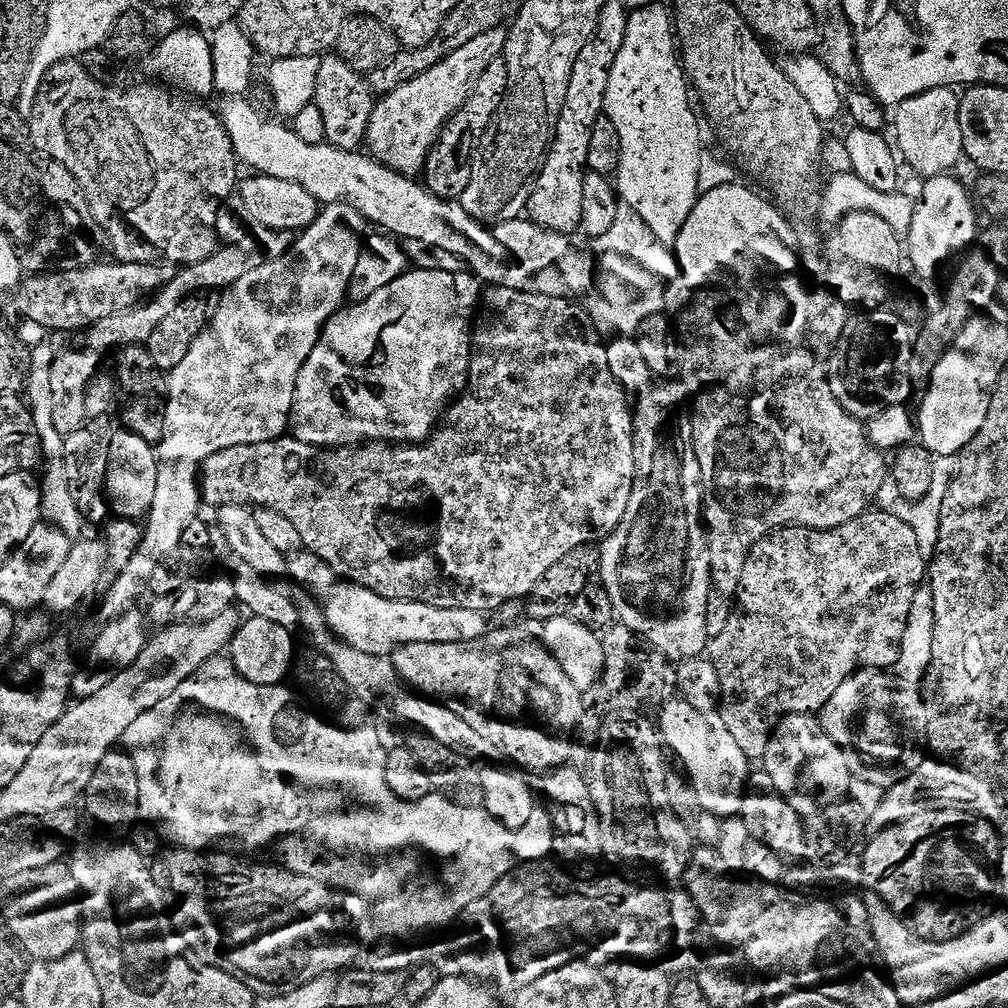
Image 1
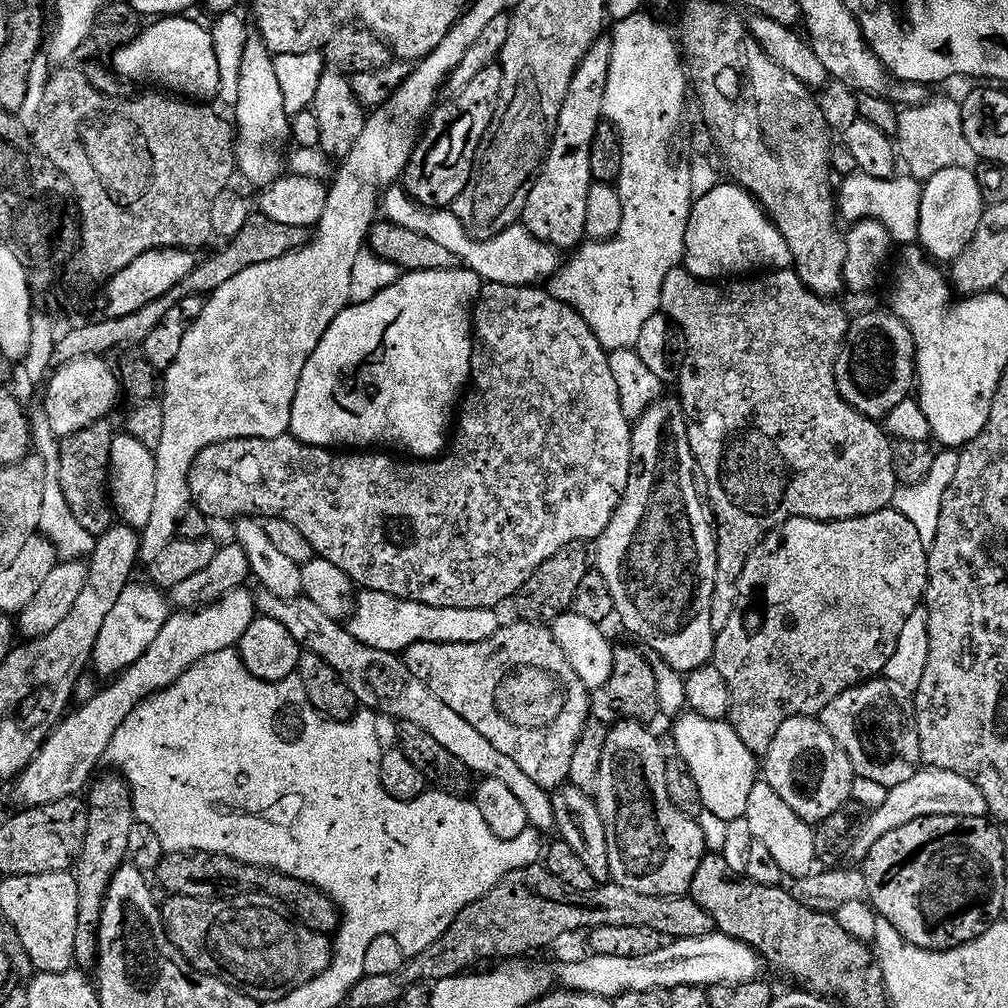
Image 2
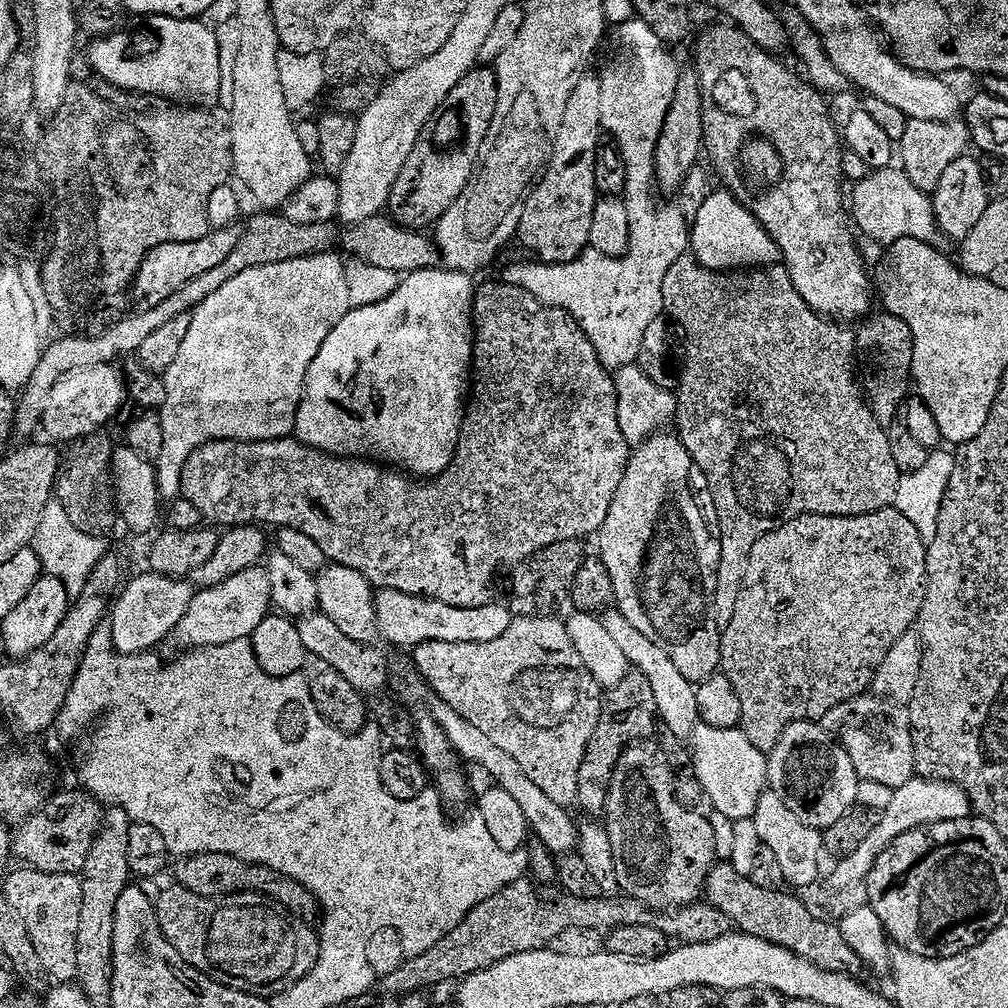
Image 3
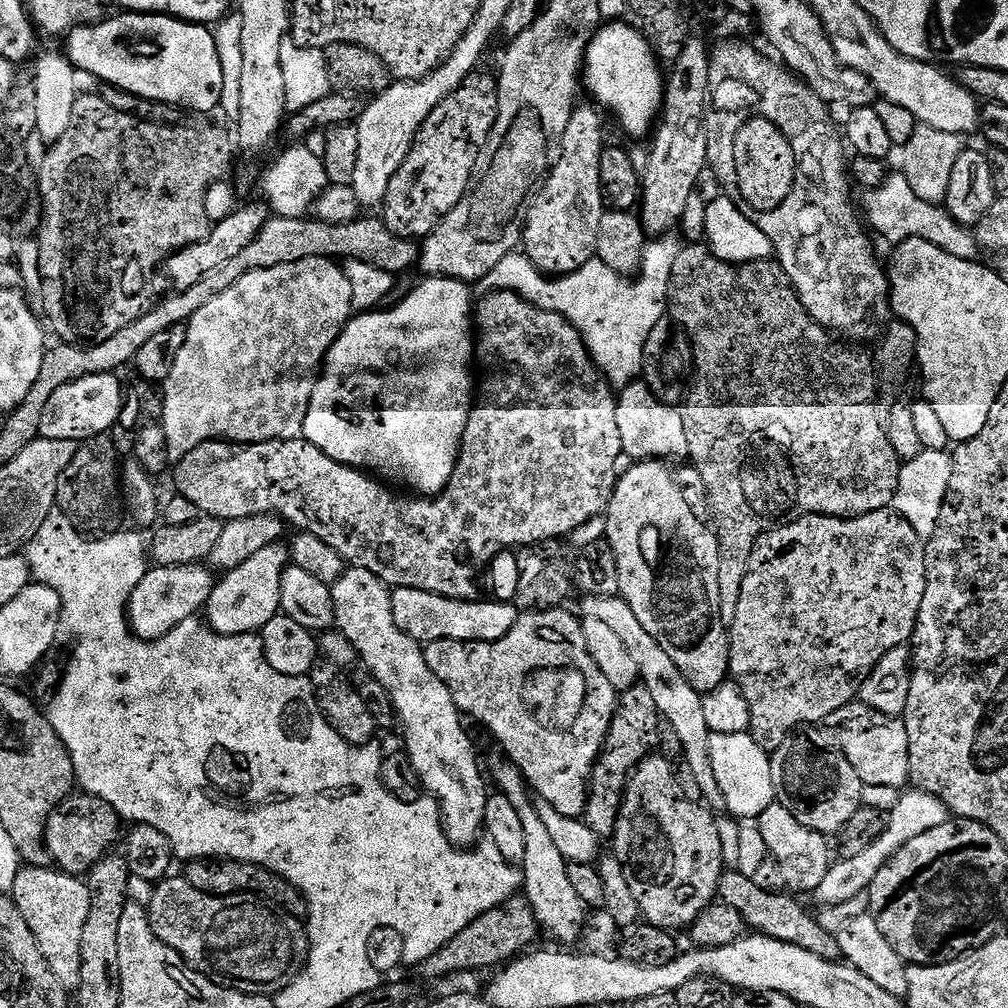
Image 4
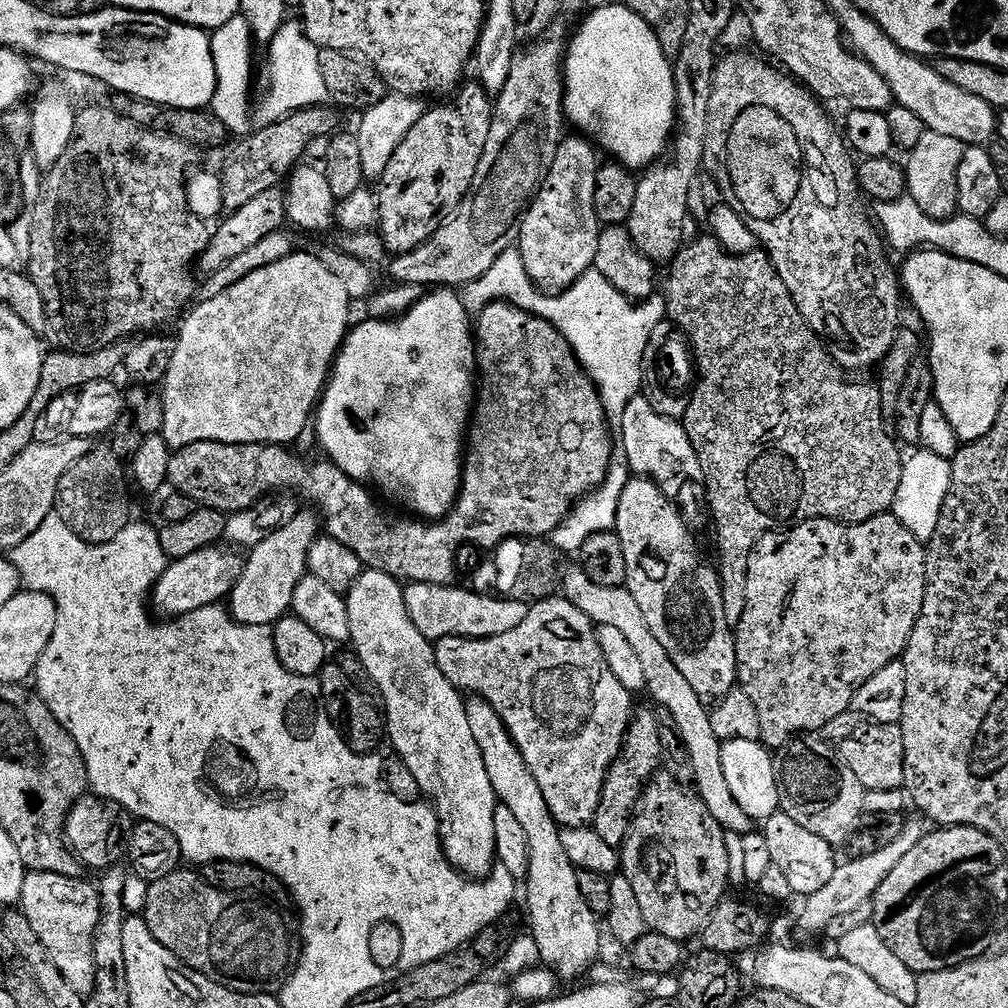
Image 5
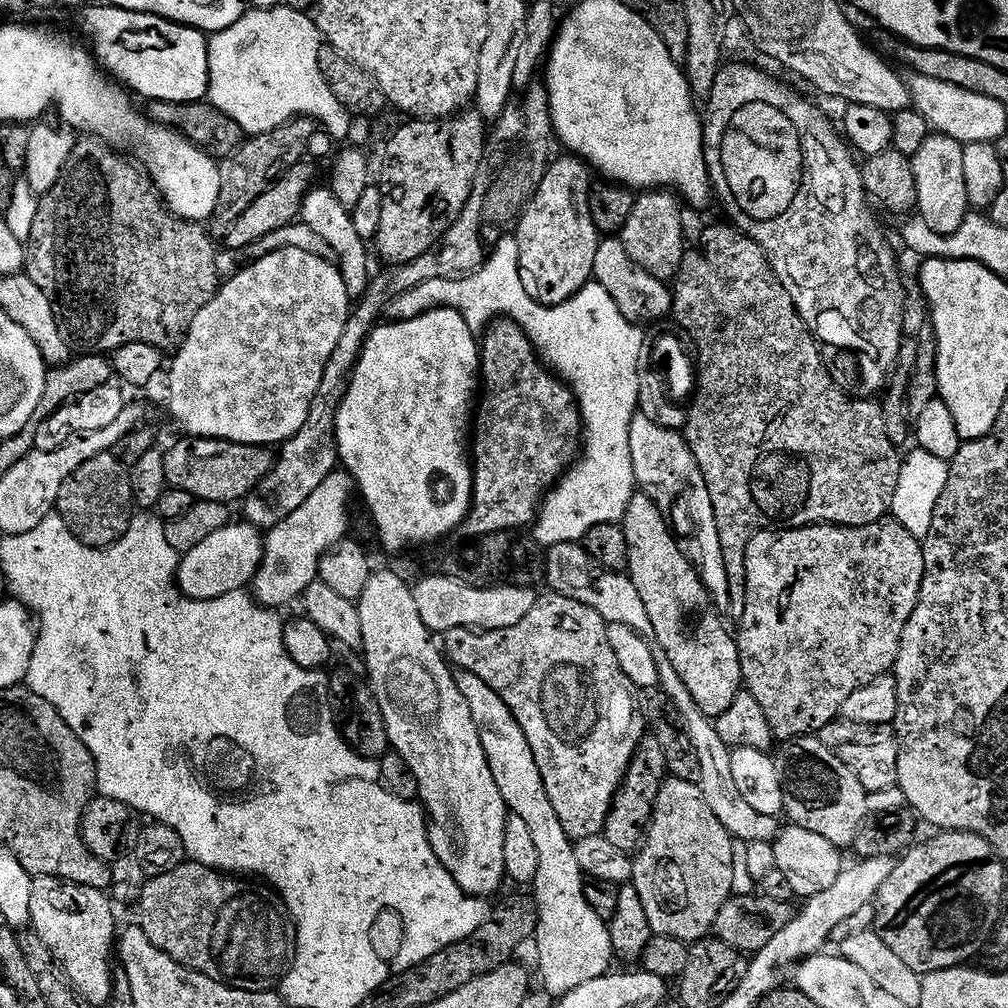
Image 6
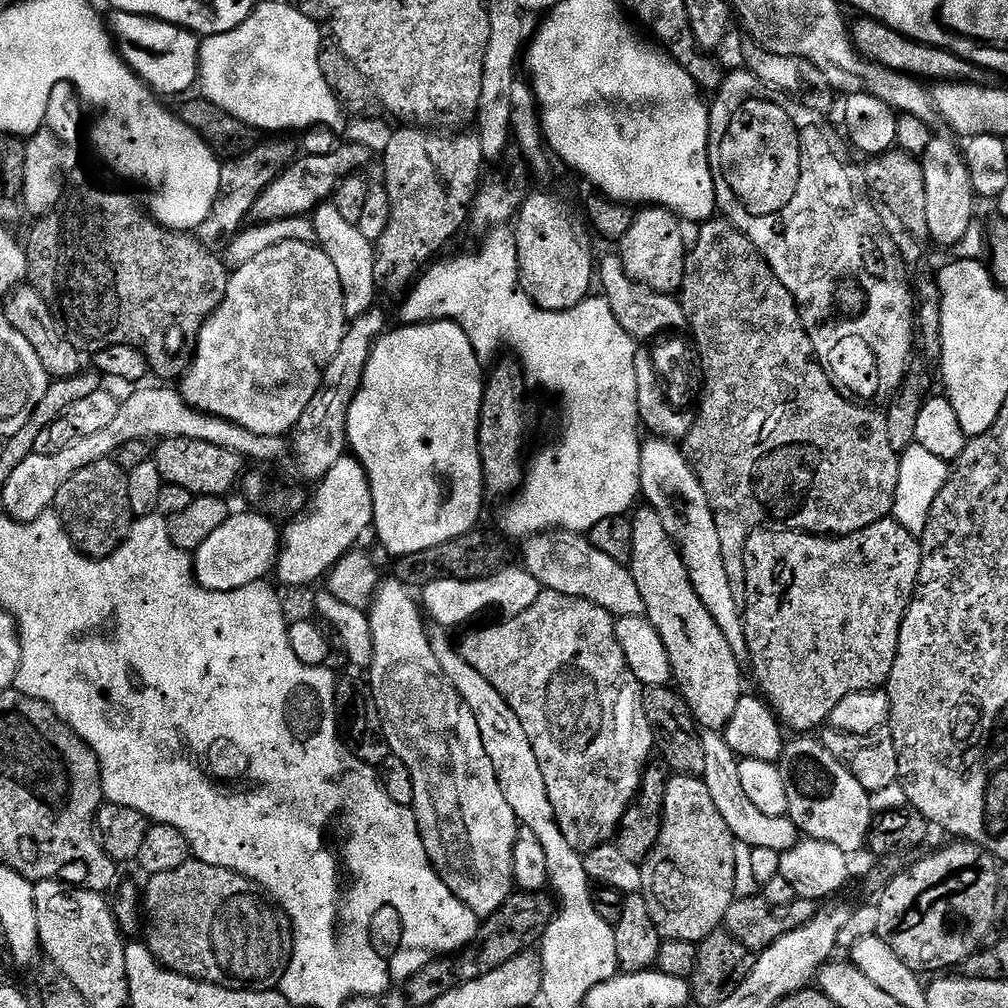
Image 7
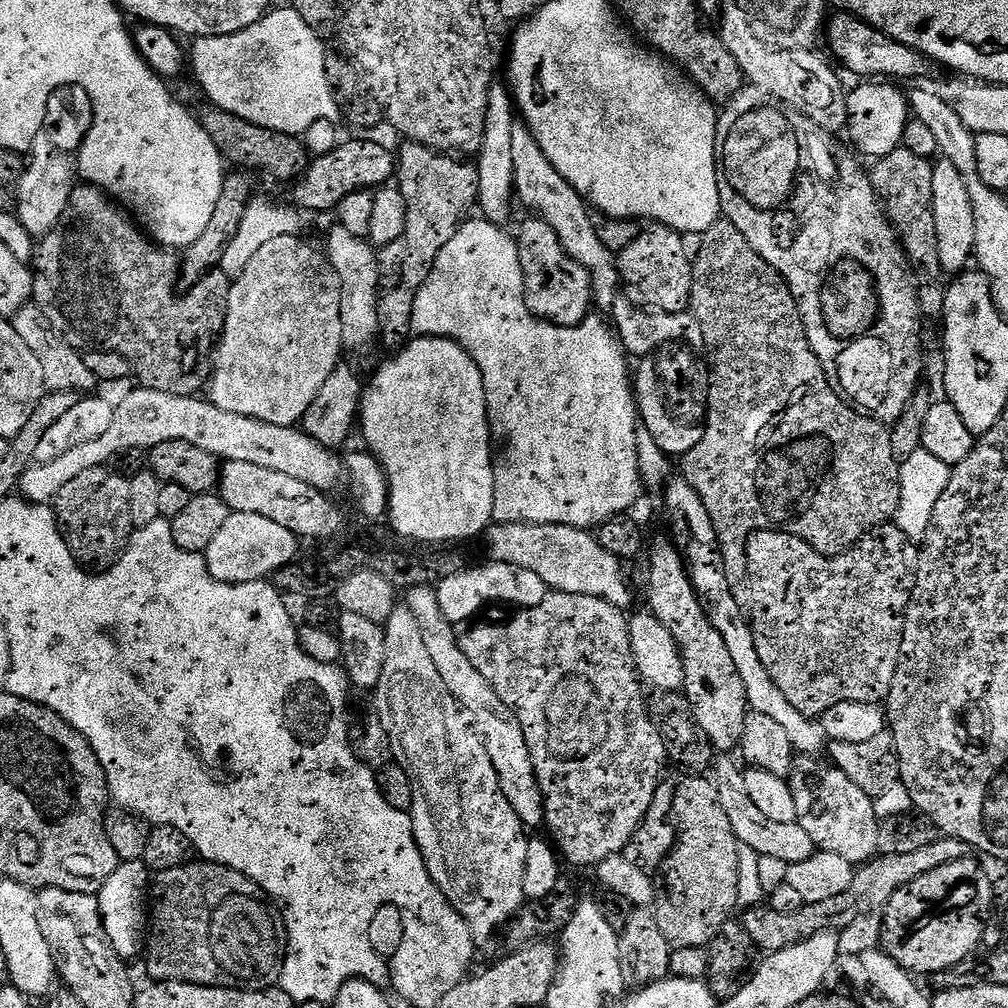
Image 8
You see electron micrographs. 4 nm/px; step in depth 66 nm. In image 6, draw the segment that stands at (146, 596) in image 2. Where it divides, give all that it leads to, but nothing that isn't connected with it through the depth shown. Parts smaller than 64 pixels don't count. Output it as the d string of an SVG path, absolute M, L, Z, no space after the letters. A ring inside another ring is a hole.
M230 522L222 530L210 534L194 550L183 553L176 582L181 592L191 600L213 600L247 589L256 579L256 571L264 557L264 536L261 529L247 522Z

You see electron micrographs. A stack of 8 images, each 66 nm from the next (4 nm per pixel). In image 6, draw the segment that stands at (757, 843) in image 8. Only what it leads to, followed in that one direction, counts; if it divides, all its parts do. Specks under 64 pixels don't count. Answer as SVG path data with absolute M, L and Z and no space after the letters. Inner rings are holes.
M663 654L657 655L656 665L660 667L659 691L672 701L677 713L680 711L684 715L684 728L688 731L686 740L692 745L692 750L700 763L699 786L706 802L710 802L710 810L714 810L718 822L722 822L722 826L726 826L733 841L744 840L745 845L754 842L773 843L782 831L782 824L779 824L781 821L770 814L758 814L758 810L754 810L754 806L750 806L750 802L746 802L746 798L742 798L742 793L734 782L733 749L726 742L722 742L715 723L698 710L694 698L690 698L690 690L686 690L686 682L682 682L678 670L674 670L674 666L670 666L670 662Z

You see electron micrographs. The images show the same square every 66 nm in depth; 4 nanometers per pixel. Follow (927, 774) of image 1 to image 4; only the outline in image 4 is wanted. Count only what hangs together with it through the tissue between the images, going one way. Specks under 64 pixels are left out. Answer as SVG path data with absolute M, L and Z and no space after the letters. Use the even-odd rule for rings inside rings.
M919 790L905 791L898 806L894 806L888 813L886 830L882 830L882 834L878 834L878 838L874 838L874 842L870 842L870 846L866 846L862 854L857 854L855 858L837 859L829 867L826 878L822 878L822 882L816 887L815 899L820 899L821 905L831 906L846 902L855 896L865 895L878 870L882 870L882 866L886 866L886 862L890 862L890 858L894 858L894 854L898 854L898 850L906 846L906 842L918 838L918 834L926 834L926 830L934 830L934 826L942 826L949 818L948 807L938 798Z

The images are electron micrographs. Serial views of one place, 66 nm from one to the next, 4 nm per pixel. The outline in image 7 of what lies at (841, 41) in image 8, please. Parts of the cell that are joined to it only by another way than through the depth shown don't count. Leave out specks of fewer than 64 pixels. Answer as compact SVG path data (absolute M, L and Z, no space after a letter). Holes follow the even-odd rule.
M860 18L856 25L854 23L851 25L850 31L852 44L856 51L871 64L900 72L903 76L912 76L921 82L933 80L931 83L936 86L967 83L983 85L985 83L985 69L979 68L977 64L971 64L969 60L964 60L958 54L945 48L935 48L929 44L912 40L909 36L904 36L898 30L877 20Z

